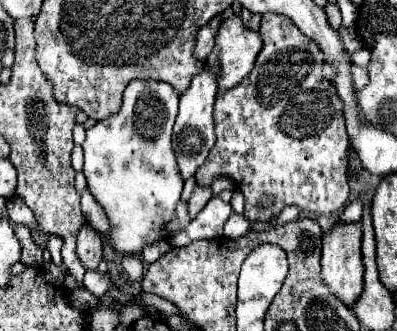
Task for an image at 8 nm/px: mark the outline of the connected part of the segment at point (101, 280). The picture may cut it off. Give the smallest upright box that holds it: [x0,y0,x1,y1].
[84,270,116,296]

